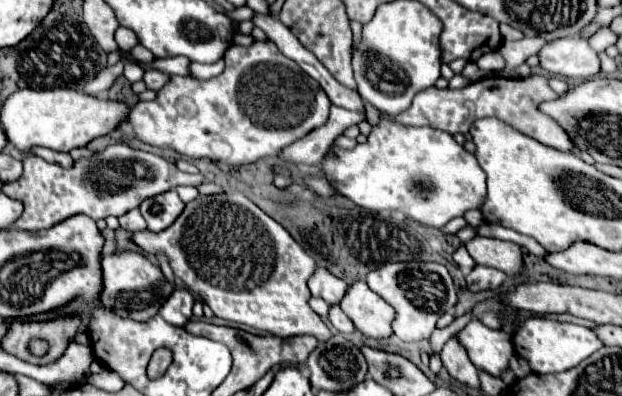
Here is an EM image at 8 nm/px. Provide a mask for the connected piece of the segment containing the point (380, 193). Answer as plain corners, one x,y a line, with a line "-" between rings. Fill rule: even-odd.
380,118
380,124
372,128
366,144
358,144
354,150
330,148
326,152
326,158
322,160
322,172
326,174
328,182
332,182
334,190
352,200
356,206
378,212
404,210
416,222
432,228
442,228
448,220
462,216
466,210
478,208
486,194
484,170
478,166
470,152
456,144
456,140
448,132
434,128
398,126
394,122
386,122
384,118

